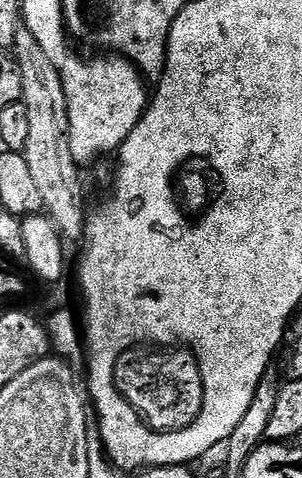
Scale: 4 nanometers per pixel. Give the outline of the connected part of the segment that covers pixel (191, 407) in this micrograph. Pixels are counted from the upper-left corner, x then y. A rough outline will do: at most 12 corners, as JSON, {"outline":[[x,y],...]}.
{"outline":[[143,345],[115,363],[115,387],[152,431],[193,425],[199,358]]}

